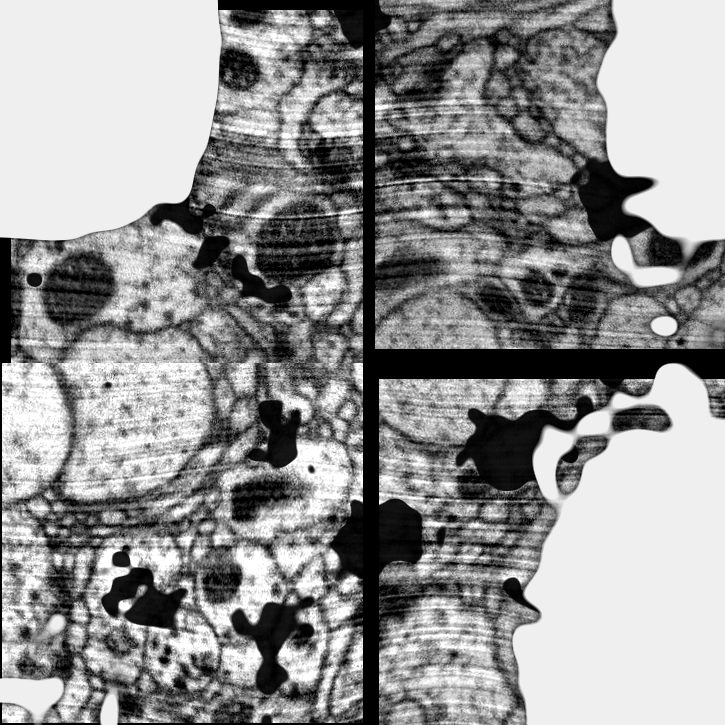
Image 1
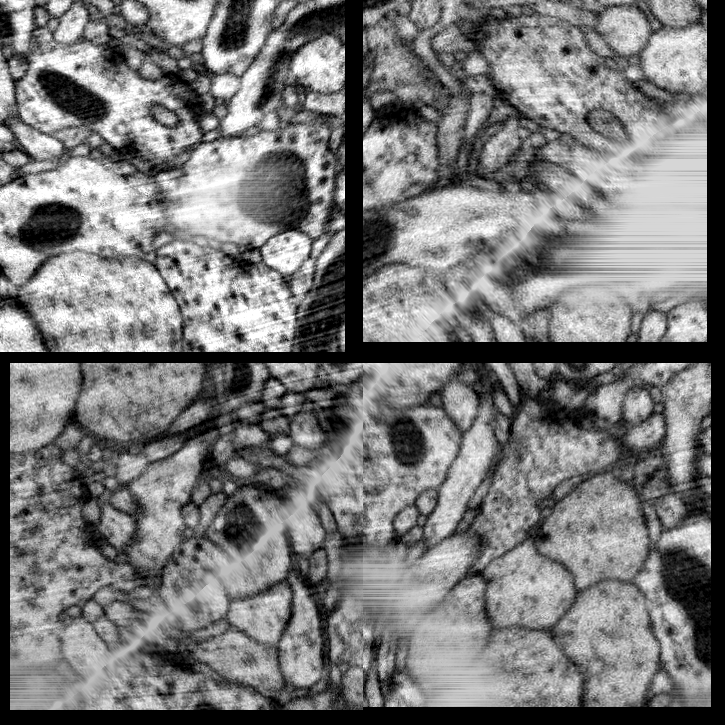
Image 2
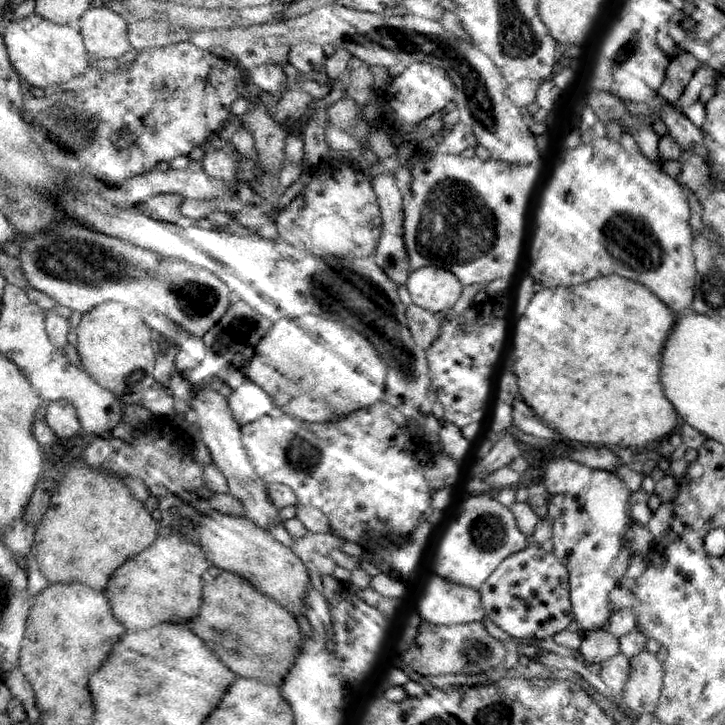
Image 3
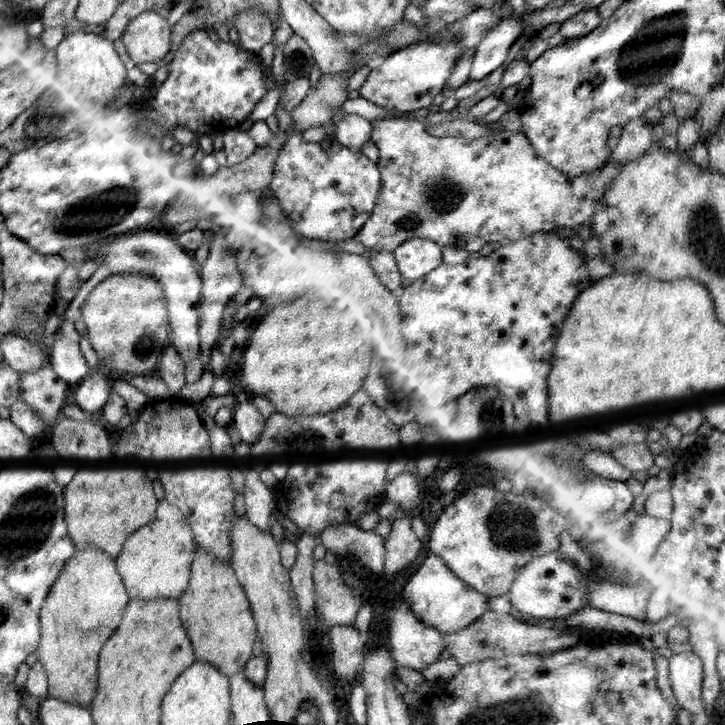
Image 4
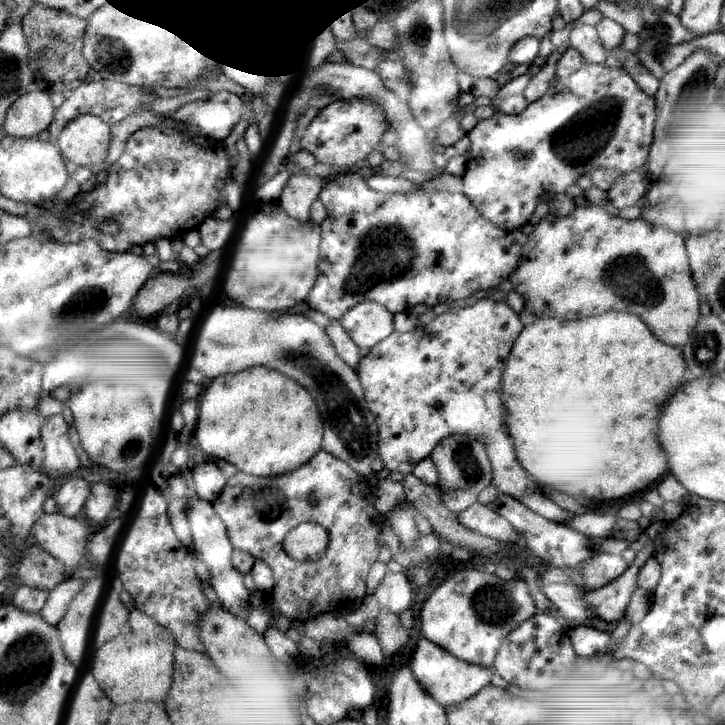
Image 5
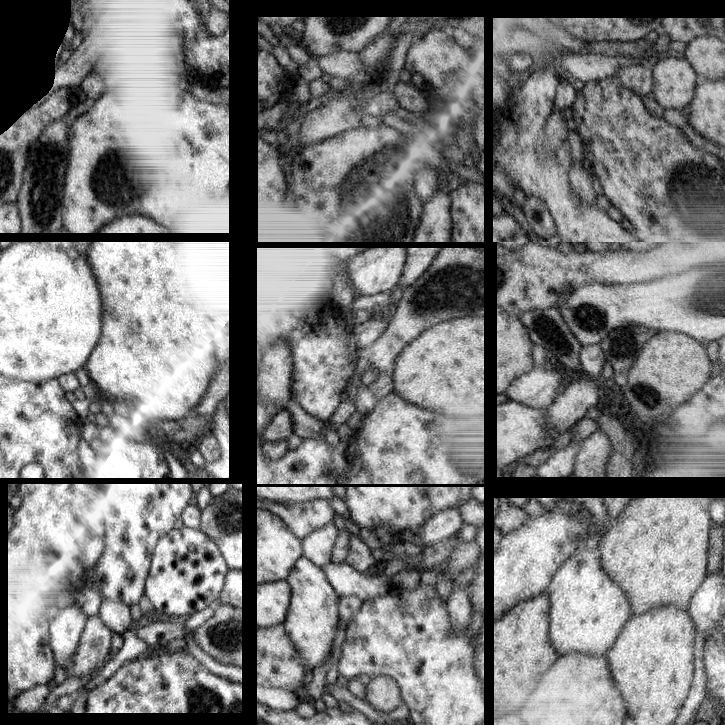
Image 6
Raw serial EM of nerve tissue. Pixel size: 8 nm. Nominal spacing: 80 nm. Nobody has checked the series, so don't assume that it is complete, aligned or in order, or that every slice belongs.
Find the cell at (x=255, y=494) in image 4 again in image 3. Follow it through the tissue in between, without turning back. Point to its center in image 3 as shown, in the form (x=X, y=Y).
(x=215, y=426)

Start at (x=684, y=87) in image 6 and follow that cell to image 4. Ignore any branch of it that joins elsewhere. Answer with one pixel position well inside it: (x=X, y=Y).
(x=149, y=38)

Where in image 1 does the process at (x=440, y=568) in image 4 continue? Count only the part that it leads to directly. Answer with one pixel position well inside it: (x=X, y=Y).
(x=251, y=666)

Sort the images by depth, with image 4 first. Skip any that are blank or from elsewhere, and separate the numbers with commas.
4, 5, 2, 3, 6, 1

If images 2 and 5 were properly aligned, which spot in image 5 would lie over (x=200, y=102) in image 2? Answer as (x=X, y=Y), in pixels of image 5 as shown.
(x=468, y=147)

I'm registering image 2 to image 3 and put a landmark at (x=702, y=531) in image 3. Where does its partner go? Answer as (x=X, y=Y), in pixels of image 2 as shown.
(x=49, y=519)

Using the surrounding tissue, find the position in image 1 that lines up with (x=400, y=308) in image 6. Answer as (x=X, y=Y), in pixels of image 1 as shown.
(x=353, y=327)

